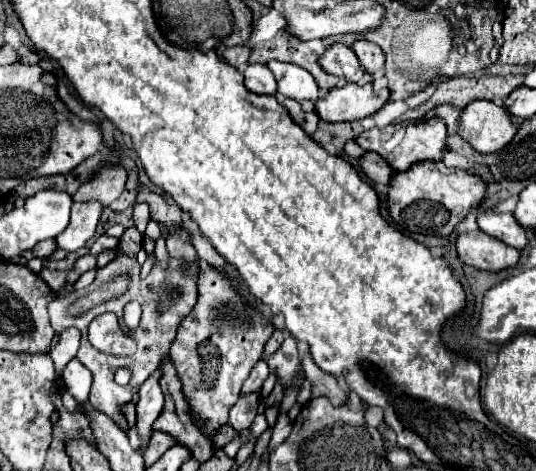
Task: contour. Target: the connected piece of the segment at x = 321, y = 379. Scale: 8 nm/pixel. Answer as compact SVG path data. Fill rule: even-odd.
M308 354L302 356L302 366L304 366L306 378L308 378L310 384L312 384L312 398L326 396L334 406L346 404L348 394L338 386L336 378L330 376L330 374L326 374L326 372L322 372Z

